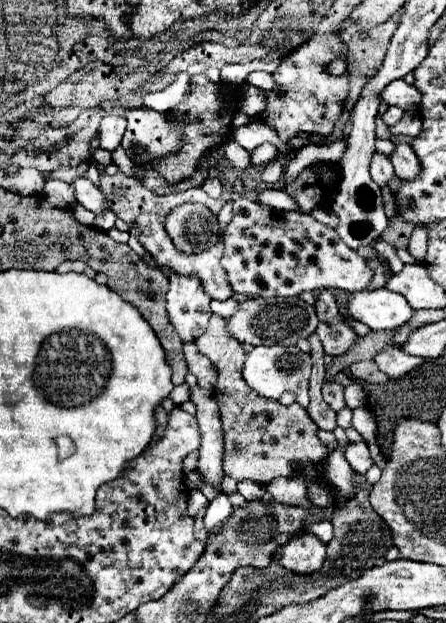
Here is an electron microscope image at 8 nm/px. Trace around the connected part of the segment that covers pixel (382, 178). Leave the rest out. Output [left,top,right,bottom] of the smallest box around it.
[371,152,393,186]

